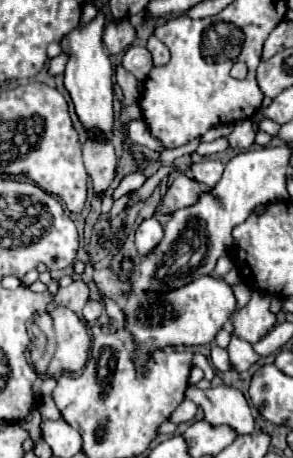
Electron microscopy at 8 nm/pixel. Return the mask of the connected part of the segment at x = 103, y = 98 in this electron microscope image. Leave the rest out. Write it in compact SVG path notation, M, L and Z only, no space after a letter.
M95 16L95 20L89 26L77 28L61 40L63 52L69 54L69 62L65 68L65 88L71 96L71 102L75 106L75 114L77 114L81 126L85 128L87 136L91 136L97 142L105 140L105 138L111 140L113 138L113 124L115 124L113 80L111 80L113 66L111 66L111 58L109 58L107 50L103 48L101 34L103 34L103 18Z

